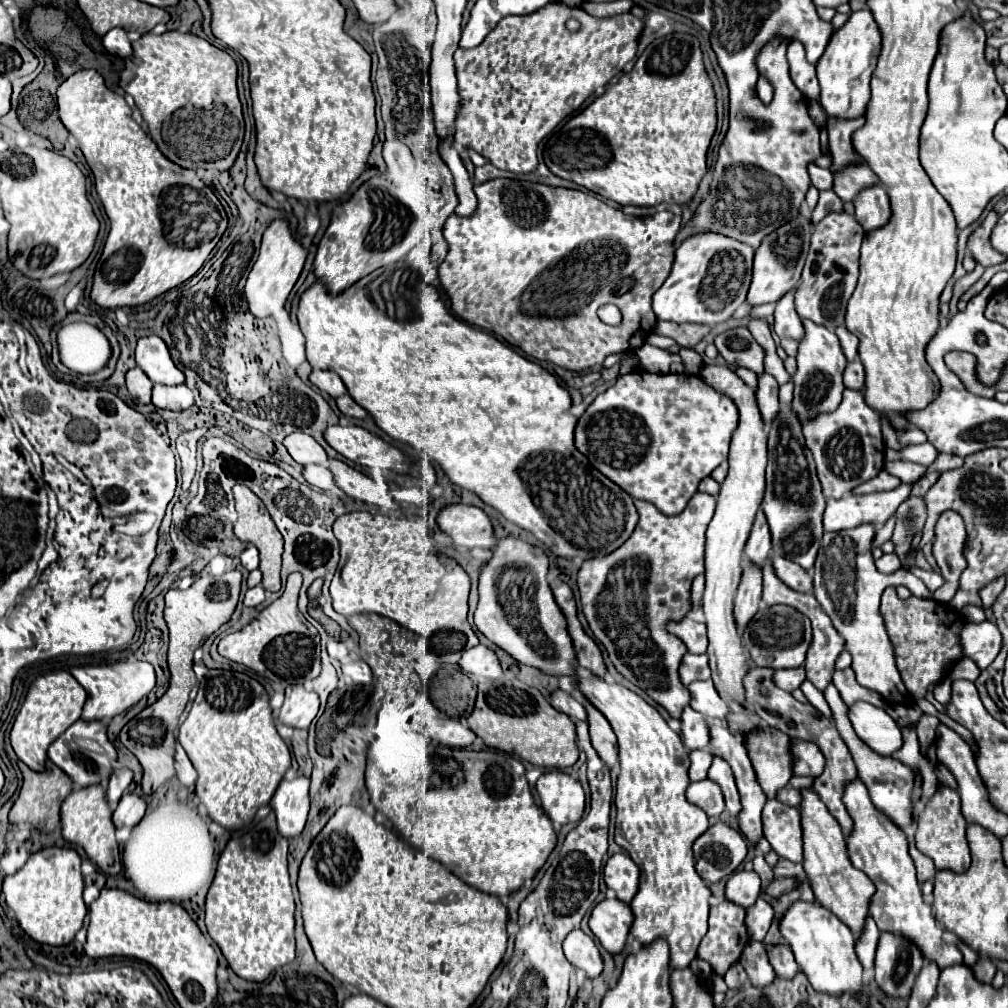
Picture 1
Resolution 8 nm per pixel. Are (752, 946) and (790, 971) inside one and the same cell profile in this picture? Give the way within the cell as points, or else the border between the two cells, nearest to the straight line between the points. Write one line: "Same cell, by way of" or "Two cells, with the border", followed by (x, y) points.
Two cells, with the border (766, 946), (766, 952), (768, 953), (769, 963), (773, 966), (774, 972), (777, 974), (777, 978)

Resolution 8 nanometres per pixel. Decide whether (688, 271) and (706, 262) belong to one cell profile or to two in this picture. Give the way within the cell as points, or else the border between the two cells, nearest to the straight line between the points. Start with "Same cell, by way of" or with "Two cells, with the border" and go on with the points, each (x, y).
Same cell, by way of (697, 263)

